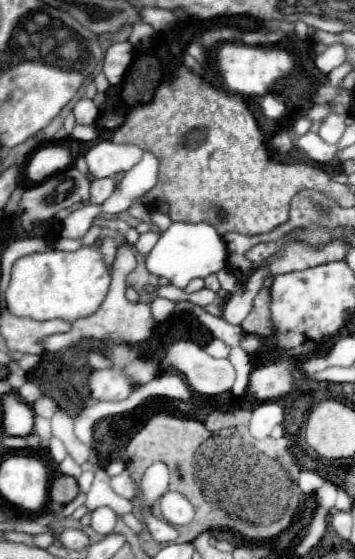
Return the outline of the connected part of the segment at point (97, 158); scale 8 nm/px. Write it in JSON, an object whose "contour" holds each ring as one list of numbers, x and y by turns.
{"contour":[[102,140,86,152,88,170,94,178,114,178,118,172,132,168,142,156,142,150,132,144,114,144]]}

